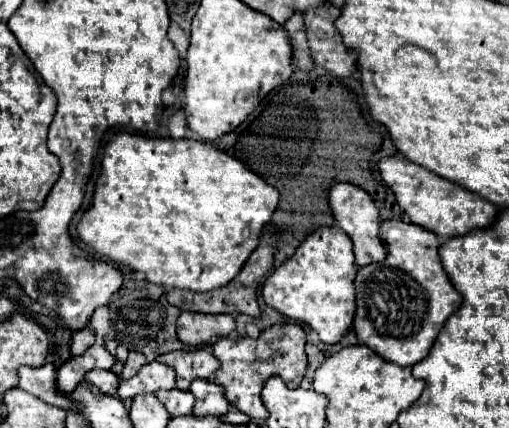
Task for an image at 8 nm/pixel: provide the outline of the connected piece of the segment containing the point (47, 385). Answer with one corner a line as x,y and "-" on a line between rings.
47,361
41,367
27,367
23,365
19,369
19,387
39,399
43,399
45,403
57,405
65,411
73,409
73,405
77,405
75,401
69,401
67,397
55,393
53,387
53,377
55,377
55,365
51,361

